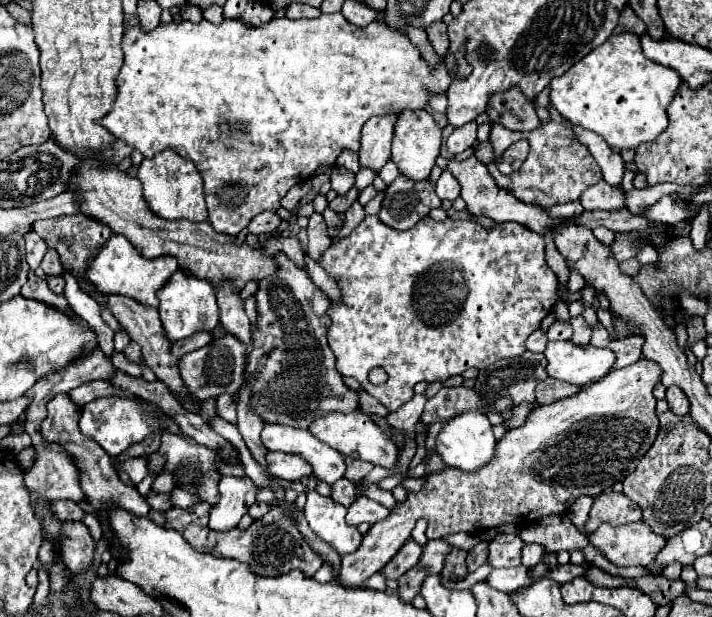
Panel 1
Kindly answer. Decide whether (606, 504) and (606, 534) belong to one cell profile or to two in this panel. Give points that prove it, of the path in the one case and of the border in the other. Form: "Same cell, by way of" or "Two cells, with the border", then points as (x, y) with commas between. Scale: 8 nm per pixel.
Two cells, with the border (586, 533), (594, 531), (594, 529), (597, 529), (601, 524), (604, 523), (612, 524), (615, 527), (642, 521)

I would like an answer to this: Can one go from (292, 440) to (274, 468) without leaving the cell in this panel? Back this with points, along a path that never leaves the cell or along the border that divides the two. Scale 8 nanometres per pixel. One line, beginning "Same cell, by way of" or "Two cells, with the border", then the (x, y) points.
Two cells, with the border (268, 451), (279, 451), (286, 452), (289, 454), (298, 454), (303, 460), (306, 460), (312, 466), (312, 475)

